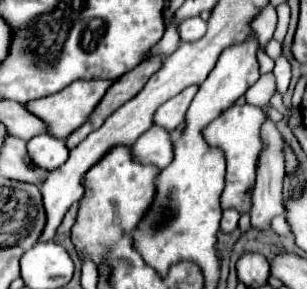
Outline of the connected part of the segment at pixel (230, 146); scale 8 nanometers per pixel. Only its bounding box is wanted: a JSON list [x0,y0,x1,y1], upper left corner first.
[202,103,266,215]

